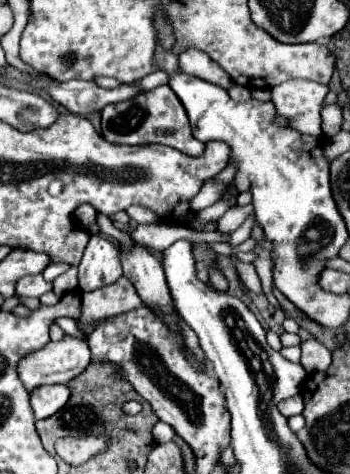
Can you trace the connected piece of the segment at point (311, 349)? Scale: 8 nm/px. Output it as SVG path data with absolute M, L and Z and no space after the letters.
M307 339L301 343L301 365L307 373L325 371L331 365L331 351L317 339Z

